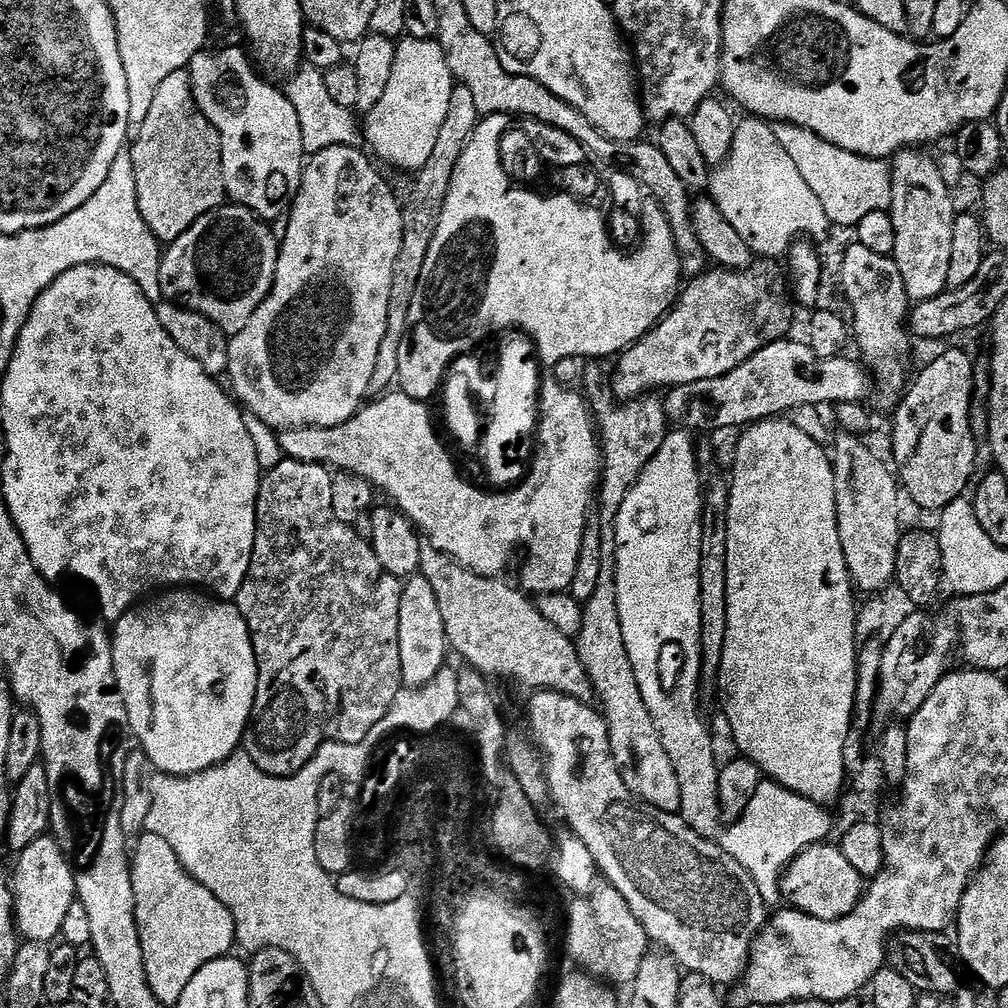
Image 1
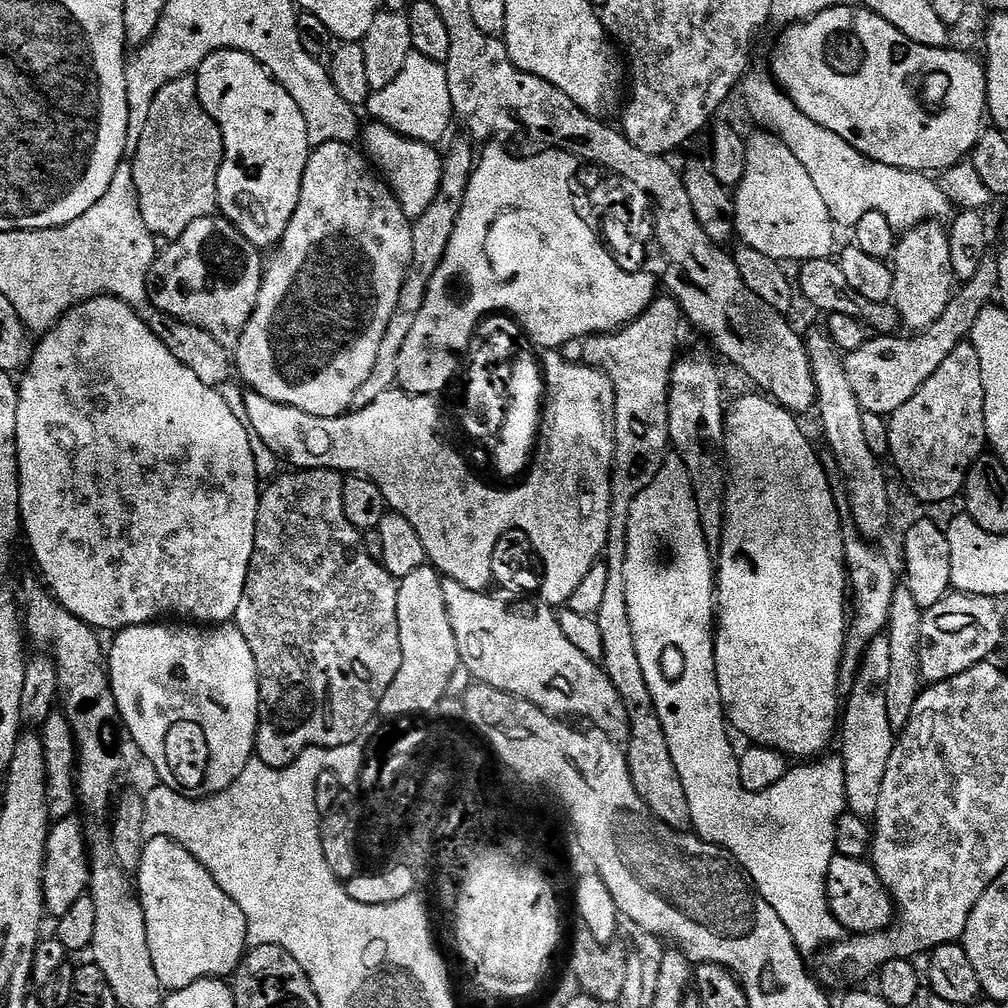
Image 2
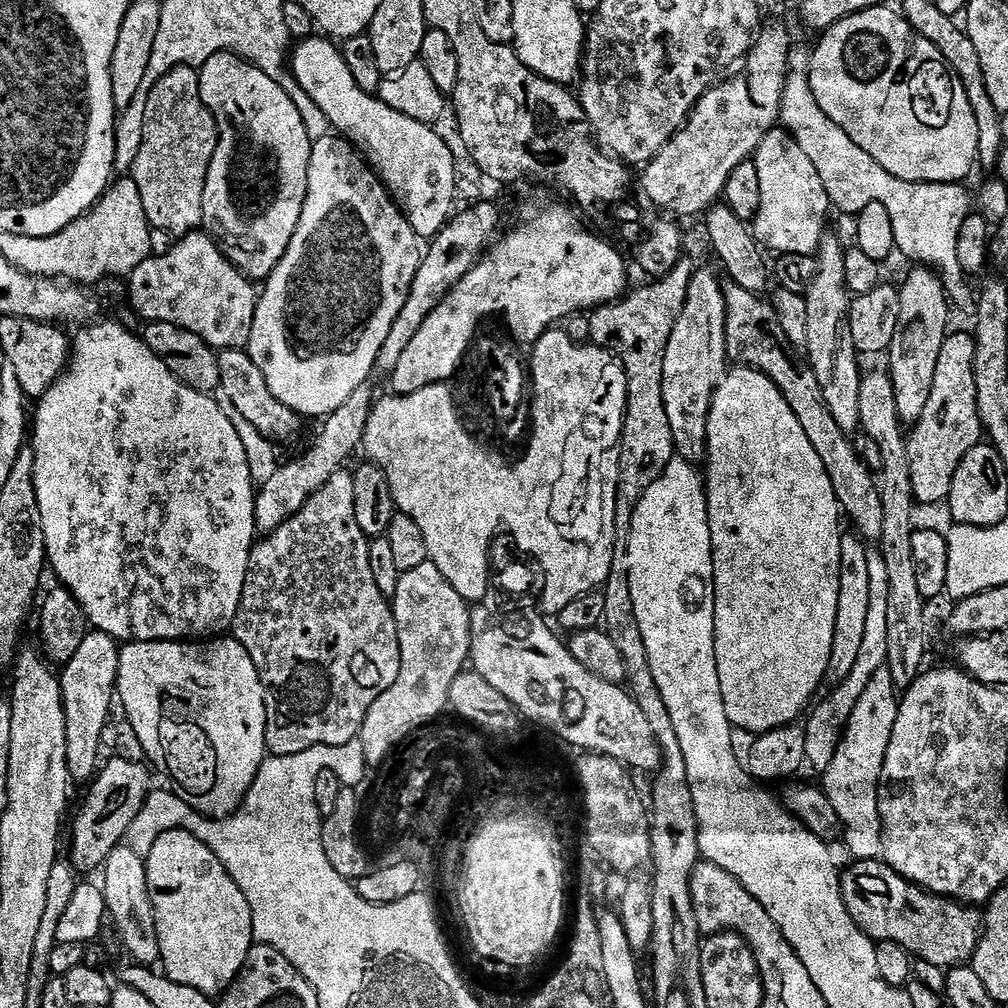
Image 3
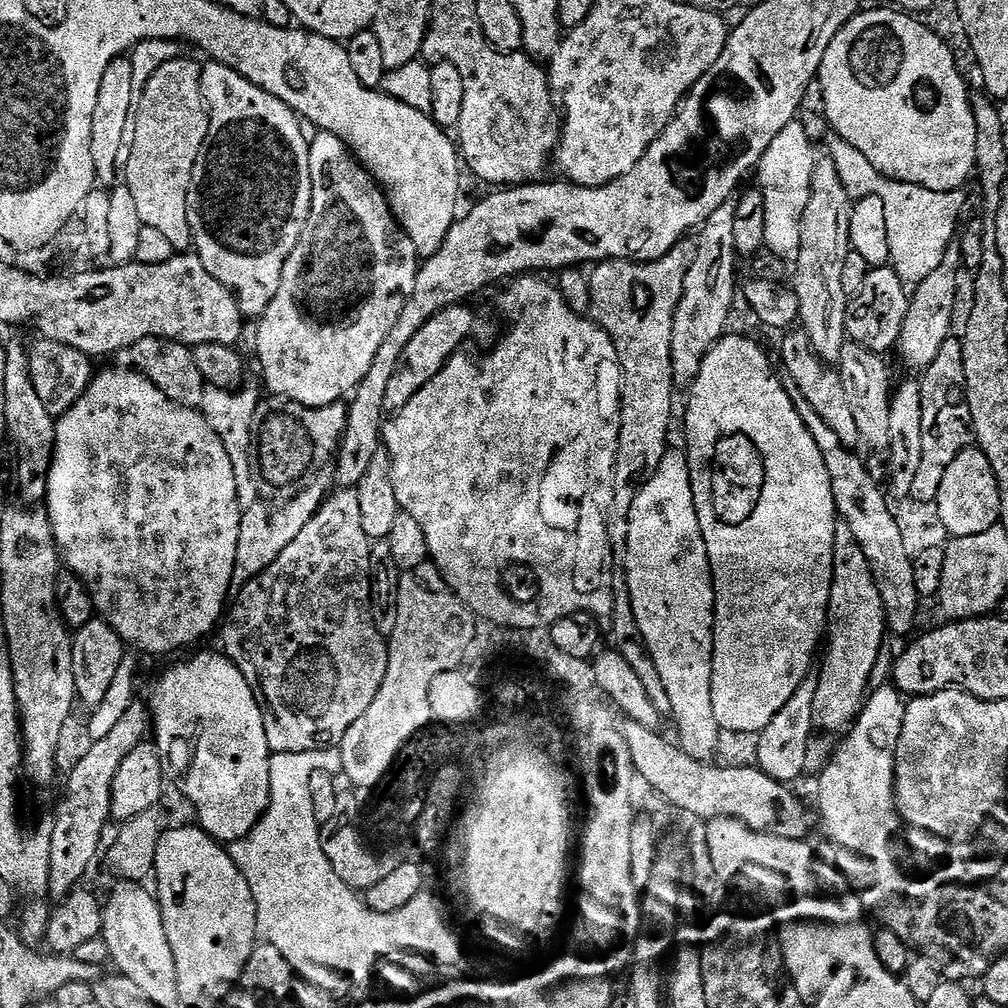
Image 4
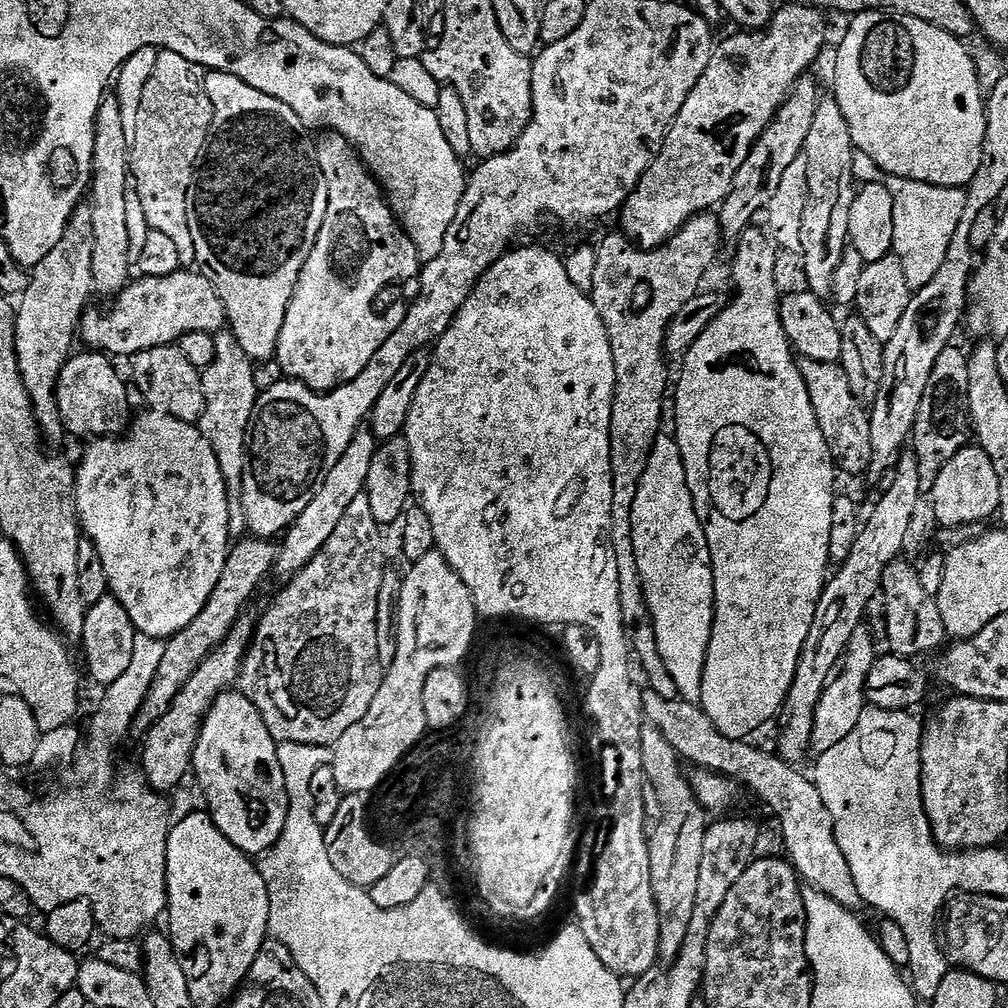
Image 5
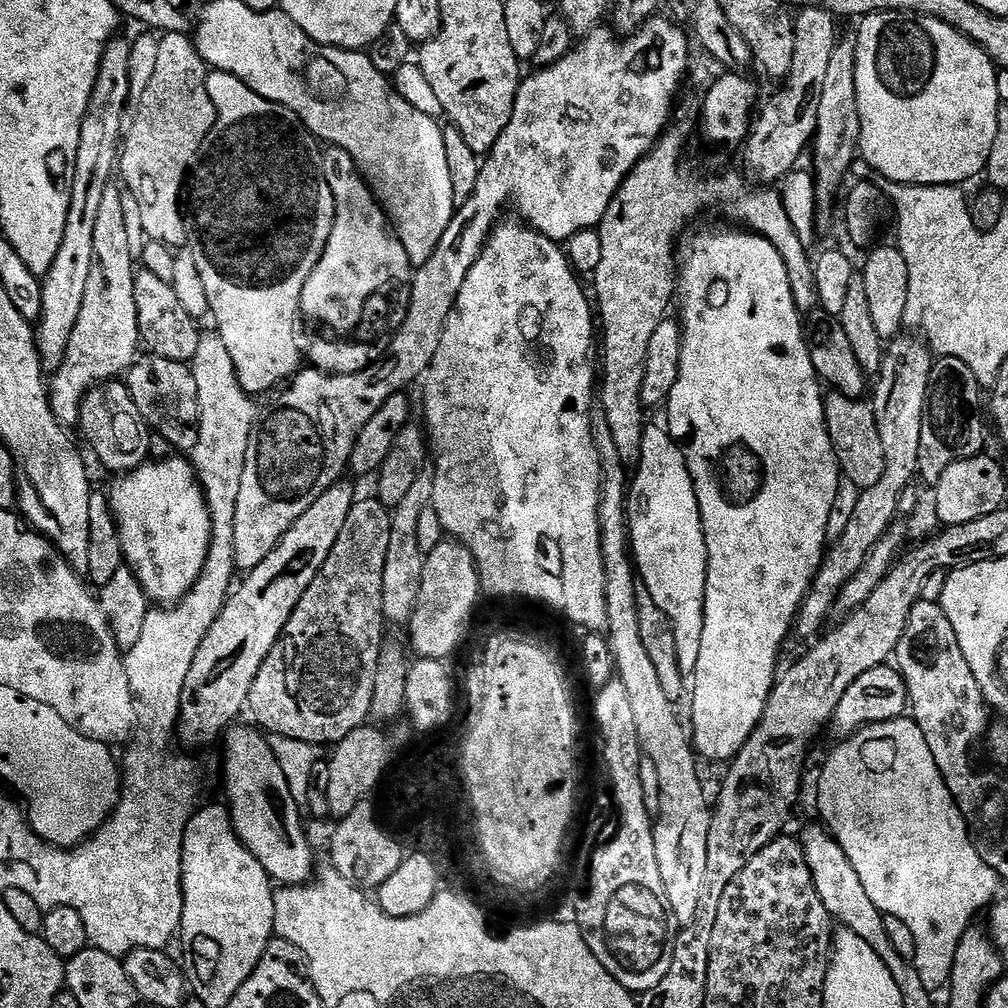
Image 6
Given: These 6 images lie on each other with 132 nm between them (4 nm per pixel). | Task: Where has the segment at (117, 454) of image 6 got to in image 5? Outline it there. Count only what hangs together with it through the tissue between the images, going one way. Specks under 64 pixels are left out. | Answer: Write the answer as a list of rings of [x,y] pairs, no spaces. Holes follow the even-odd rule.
[[[77,351],[69,356],[58,378],[58,410],[64,419],[64,431],[87,438],[115,438],[128,431],[128,388],[113,361],[103,352]]]

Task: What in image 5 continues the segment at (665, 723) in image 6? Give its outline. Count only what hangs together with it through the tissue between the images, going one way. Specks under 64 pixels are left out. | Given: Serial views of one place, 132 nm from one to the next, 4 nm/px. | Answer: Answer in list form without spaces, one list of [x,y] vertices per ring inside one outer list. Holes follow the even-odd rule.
[[[645,726],[642,730],[642,766],[646,783],[658,790],[658,801],[662,804],[662,823],[659,825],[659,831],[648,841],[648,853],[650,882],[654,886],[654,898],[660,915],[659,959],[671,962],[678,958],[682,942],[686,942],[686,930],[690,930],[690,917],[694,915],[694,897],[698,894],[698,866],[702,866],[702,842],[710,820],[694,794],[689,773],[684,773],[685,765],[674,746],[670,746],[670,742],[662,738],[660,731],[651,726]]]

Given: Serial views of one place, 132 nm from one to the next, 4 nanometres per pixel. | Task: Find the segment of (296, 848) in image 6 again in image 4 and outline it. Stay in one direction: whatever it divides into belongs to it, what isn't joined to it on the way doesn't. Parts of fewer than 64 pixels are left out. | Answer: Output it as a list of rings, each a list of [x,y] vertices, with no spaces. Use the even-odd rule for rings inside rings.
[[[200,652],[192,661],[184,660],[181,664],[176,664],[173,668],[168,668],[160,676],[160,681],[156,684],[156,689],[152,692],[150,699],[150,711],[154,717],[154,742],[161,753],[166,754],[167,763],[174,771],[180,775],[180,788],[188,795],[188,800],[200,811],[199,823],[209,836],[215,836],[221,842],[235,842],[244,839],[254,830],[254,826],[264,816],[270,802],[270,766],[272,765],[272,747],[268,744],[268,731],[264,725],[266,719],[265,709],[258,699],[257,689],[253,681],[246,675],[245,669],[236,665],[237,661],[233,657],[220,652]]]

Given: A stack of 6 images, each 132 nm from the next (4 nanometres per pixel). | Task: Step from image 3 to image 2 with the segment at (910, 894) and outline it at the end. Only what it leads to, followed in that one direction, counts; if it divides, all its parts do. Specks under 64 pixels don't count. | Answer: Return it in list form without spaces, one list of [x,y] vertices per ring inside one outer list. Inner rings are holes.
[[[839,854],[833,856],[828,867],[826,887],[828,904],[845,933],[865,936],[871,932],[882,932],[885,928],[891,928],[896,906],[892,902],[892,895],[878,878],[876,869],[867,859]]]

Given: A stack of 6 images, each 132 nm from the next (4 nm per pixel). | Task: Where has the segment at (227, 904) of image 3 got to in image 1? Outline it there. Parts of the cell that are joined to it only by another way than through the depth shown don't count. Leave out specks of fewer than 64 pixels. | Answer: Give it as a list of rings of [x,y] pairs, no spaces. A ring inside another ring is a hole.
[[[145,831],[135,841],[134,851],[130,856],[132,866],[132,885],[134,886],[134,902],[136,903],[136,921],[138,934],[142,942],[142,958],[150,990],[154,998],[162,1006],[175,1006],[182,998],[187,983],[199,970],[215,959],[222,959],[233,951],[236,944],[236,927],[234,918],[202,882],[198,882],[182,866],[178,854],[170,850],[166,838],[158,838],[158,834]]]

